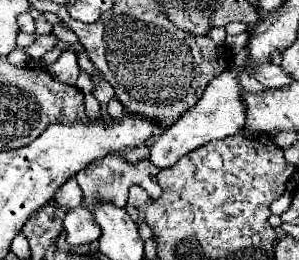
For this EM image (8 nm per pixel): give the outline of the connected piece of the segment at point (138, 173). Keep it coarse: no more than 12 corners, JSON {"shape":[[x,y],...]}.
{"shape":[[113,154],[75,178],[83,204],[127,204],[133,184],[151,198],[161,194],[151,180],[159,170],[147,160],[131,164]]}

